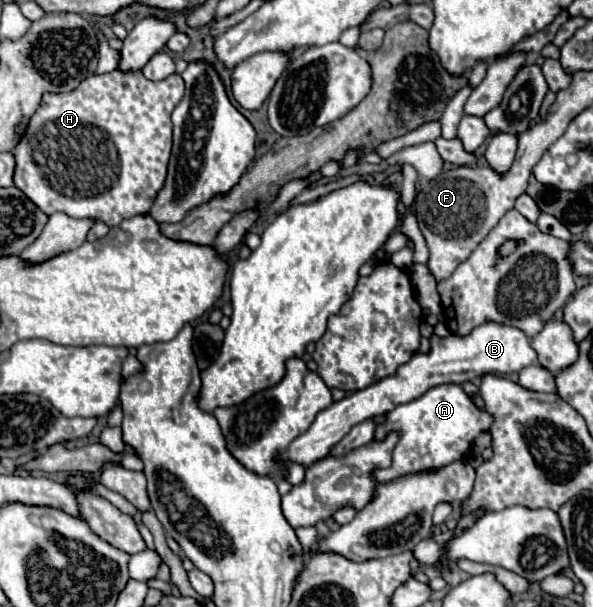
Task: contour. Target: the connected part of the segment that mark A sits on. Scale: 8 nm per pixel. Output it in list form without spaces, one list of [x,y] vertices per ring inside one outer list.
[[[439,384],[431,390],[427,390],[423,396],[399,404],[393,412],[387,412],[387,422],[377,426],[375,438],[385,438],[391,430],[399,432],[399,442],[393,450],[393,464],[385,470],[375,470],[377,482],[389,482],[397,476],[421,472],[429,468],[445,466],[453,460],[465,460],[473,440],[489,430],[493,418],[485,410],[477,410],[471,402],[471,398],[463,392],[457,384]]]

